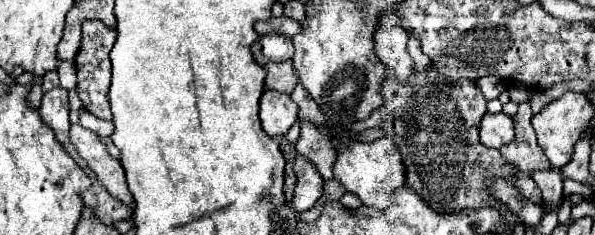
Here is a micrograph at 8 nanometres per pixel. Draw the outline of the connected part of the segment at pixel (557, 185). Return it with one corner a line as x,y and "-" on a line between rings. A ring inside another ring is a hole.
541,171
533,175
533,181
539,185
545,201
545,211
553,211
559,207
563,197
563,177
559,171

